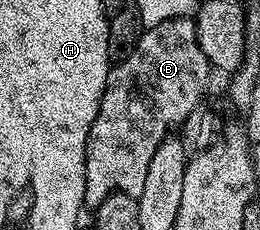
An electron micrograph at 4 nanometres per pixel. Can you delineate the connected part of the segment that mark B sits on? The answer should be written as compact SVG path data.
M190 17L165 19L151 29L144 29L133 55L129 59L112 64L111 74L107 77L101 107L93 127L89 127L85 147L85 171L83 172L83 204L94 211L111 193L121 193L124 198L137 199L145 191L145 175L153 159L153 151L166 141L171 129L182 126L186 117L203 101L207 89L209 66L205 51L197 43L195 22Z

